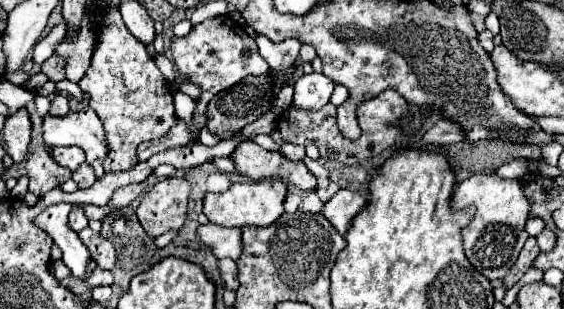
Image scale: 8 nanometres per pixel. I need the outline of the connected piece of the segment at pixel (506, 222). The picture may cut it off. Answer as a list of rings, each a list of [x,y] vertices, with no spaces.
[[[495,173],[491,175],[471,175],[463,183],[459,183],[451,197],[451,209],[467,209],[475,207],[475,215],[471,227],[465,229],[463,249],[469,263],[487,279],[503,279],[513,263],[521,247],[527,241],[525,223],[529,217],[529,203],[521,191],[521,183],[517,179],[501,179]]]

